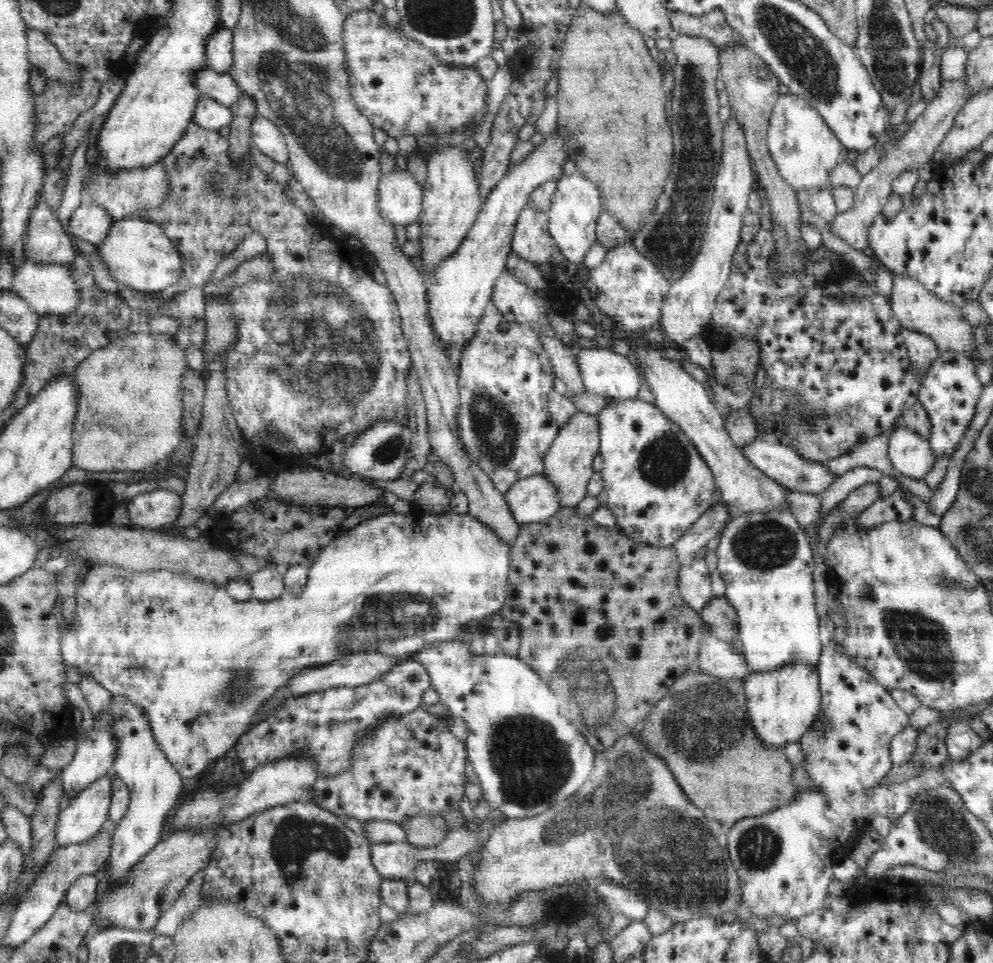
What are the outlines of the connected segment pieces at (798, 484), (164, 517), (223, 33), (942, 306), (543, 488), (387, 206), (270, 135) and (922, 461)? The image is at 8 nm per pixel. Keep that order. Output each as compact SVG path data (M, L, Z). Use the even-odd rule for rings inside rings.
M757 438L742 448L746 460L760 469L760 472L767 474L768 478L773 478L774 482L785 486L790 491L810 492L812 494L821 495L838 476L833 476L826 468L825 464L812 462L794 452L792 448L778 442L777 440L766 440Z
M160 488L136 495L127 501L127 507L132 527L162 531L175 526L181 516L182 503L178 494Z
M218 28L208 37L206 42L205 68L214 70L220 74L229 73L234 62L233 31L229 28Z
M893 274L889 302L891 302L894 318L902 324L904 330L908 329L929 336L938 345L940 353L954 351L970 356L975 351L974 326L963 317L962 308L944 302L933 292L926 290L916 279L908 275Z
M544 475L516 480L503 495L518 524L541 522L555 516L562 507L556 487Z
M406 164L382 176L378 185L377 207L384 220L406 227L422 214L423 189L410 175Z
M258 115L251 124L251 138L266 156L288 166L288 149L279 127L270 119Z
M904 426L892 430L888 446L888 456L893 467L904 476L916 480L922 480L936 460L929 439L922 438Z

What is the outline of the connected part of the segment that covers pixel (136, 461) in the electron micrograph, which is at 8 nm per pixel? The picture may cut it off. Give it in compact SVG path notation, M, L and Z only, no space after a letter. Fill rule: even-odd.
M136 332L126 338L118 338L110 342L104 348L92 351L92 354L85 358L76 366L73 374L73 383L77 393L77 415L75 416L73 426L73 466L86 472L138 472L148 469L154 464L166 460L182 442L184 438L182 413L183 406L181 401L182 377L188 368L186 362L185 348L180 345L181 341L174 339L172 334L146 334L145 332Z

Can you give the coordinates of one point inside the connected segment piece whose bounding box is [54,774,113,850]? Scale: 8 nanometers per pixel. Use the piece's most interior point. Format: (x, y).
(81, 820)

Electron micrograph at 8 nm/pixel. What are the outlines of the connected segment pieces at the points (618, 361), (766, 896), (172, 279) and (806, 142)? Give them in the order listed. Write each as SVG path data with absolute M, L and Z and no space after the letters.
M598 346L580 348L575 358L586 391L620 400L637 398L642 380L628 357Z
M831 641L824 644L816 669L822 693L819 723L813 723L802 738L797 740L805 760L805 771L815 787L812 790L799 791L794 802L763 815L738 820L728 827L729 859L739 878L744 906L760 920L776 915L797 919L822 908L829 895L828 886L833 880L830 870L857 845L856 832L866 826L870 814L881 814L894 821L910 808L910 804L921 793L934 789L934 786L950 786L950 781L936 767L916 776L914 780L882 785L882 778L890 774L893 765L890 758L893 736L910 726L908 713L896 704L894 697L873 676L844 655L841 643Z
M129 217L115 221L109 235L98 245L99 256L119 287L138 292L157 292L176 284L183 275L183 260L173 241L158 222Z
M792 92L778 98L771 113L766 142L781 178L796 192L832 190L830 174L836 166L845 162L848 154L818 112L802 97L792 95Z

